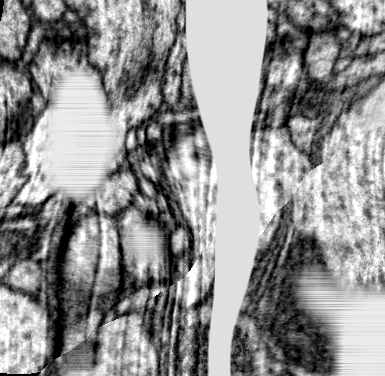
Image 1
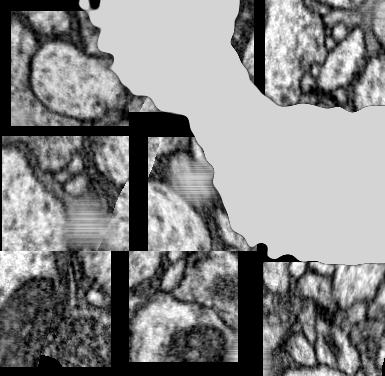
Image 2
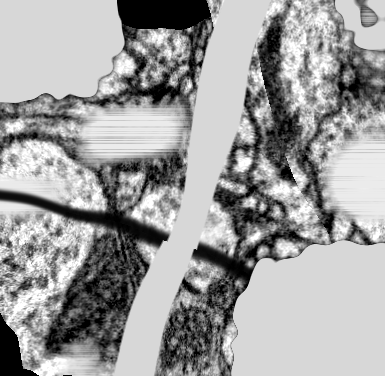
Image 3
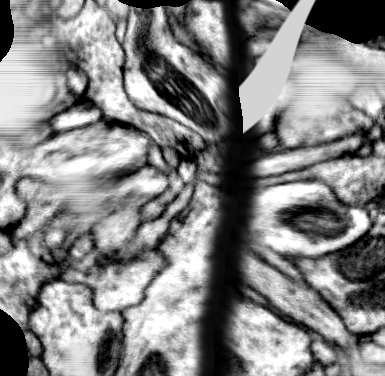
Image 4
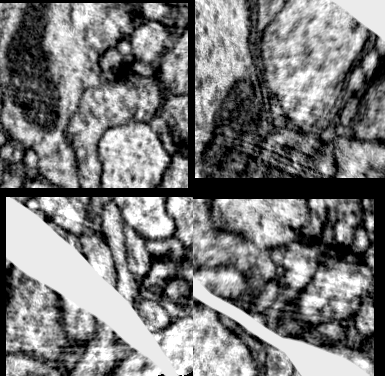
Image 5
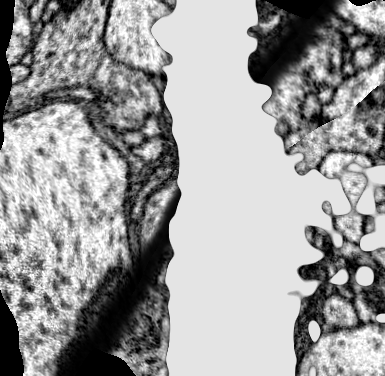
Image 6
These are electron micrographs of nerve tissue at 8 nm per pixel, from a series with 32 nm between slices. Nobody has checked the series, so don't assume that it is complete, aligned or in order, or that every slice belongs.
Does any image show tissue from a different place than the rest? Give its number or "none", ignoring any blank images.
4

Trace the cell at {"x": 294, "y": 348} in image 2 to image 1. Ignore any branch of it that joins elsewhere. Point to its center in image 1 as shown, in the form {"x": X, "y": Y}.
{"x": 24, "y": 277}

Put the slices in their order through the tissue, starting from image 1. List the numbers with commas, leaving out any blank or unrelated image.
1, 3, 5, 6, 2

